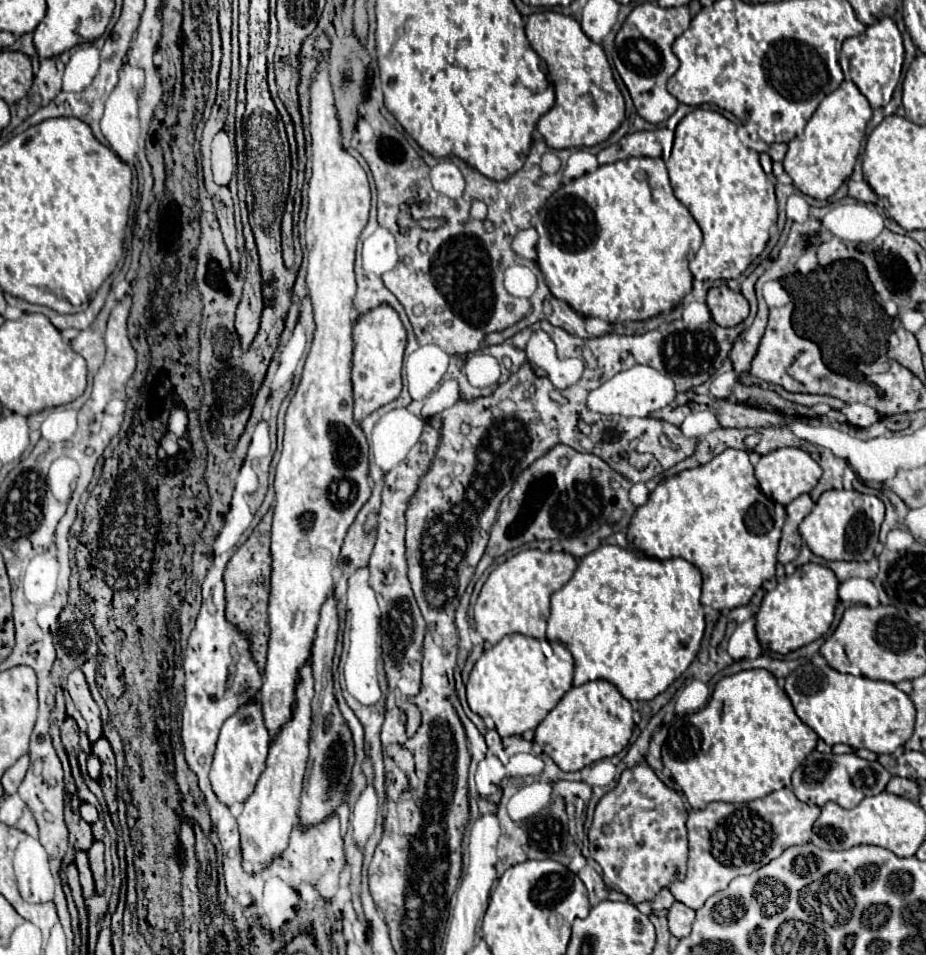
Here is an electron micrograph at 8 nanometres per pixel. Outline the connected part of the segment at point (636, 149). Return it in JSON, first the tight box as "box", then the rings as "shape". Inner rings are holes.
{"box":[597,128,675,164],"shape":[[[667,128],[643,130],[623,136],[619,142],[603,148],[597,154],[599,164],[611,164],[631,156],[649,156],[667,160],[671,155],[675,133]]]}

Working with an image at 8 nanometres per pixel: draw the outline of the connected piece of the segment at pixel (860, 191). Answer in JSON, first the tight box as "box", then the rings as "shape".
{"box":[849,178,877,204],"shape":[[[851,178],[849,180],[849,196],[859,200],[859,202],[865,202],[865,204],[877,202],[877,194],[871,190],[871,186],[863,178]]]}

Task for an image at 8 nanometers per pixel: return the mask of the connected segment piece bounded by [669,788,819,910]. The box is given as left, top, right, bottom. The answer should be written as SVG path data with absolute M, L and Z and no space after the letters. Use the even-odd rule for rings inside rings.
M791 788L771 792L765 798L751 802L711 802L703 810L689 810L687 876L683 882L671 884L671 894L685 906L699 910L709 896L727 888L733 878L763 868L791 846L809 844L811 828L817 818L819 806L809 806L797 800Z

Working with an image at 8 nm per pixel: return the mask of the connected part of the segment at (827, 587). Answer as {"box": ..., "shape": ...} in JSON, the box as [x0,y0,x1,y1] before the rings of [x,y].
{"box":[755,562,839,654],"shape":[[[811,562],[799,566],[795,574],[787,576],[783,582],[779,582],[773,590],[765,594],[763,604],[755,616],[759,642],[777,654],[787,654],[821,638],[833,622],[835,606],[839,602],[837,588],[839,582],[833,570]]]}

